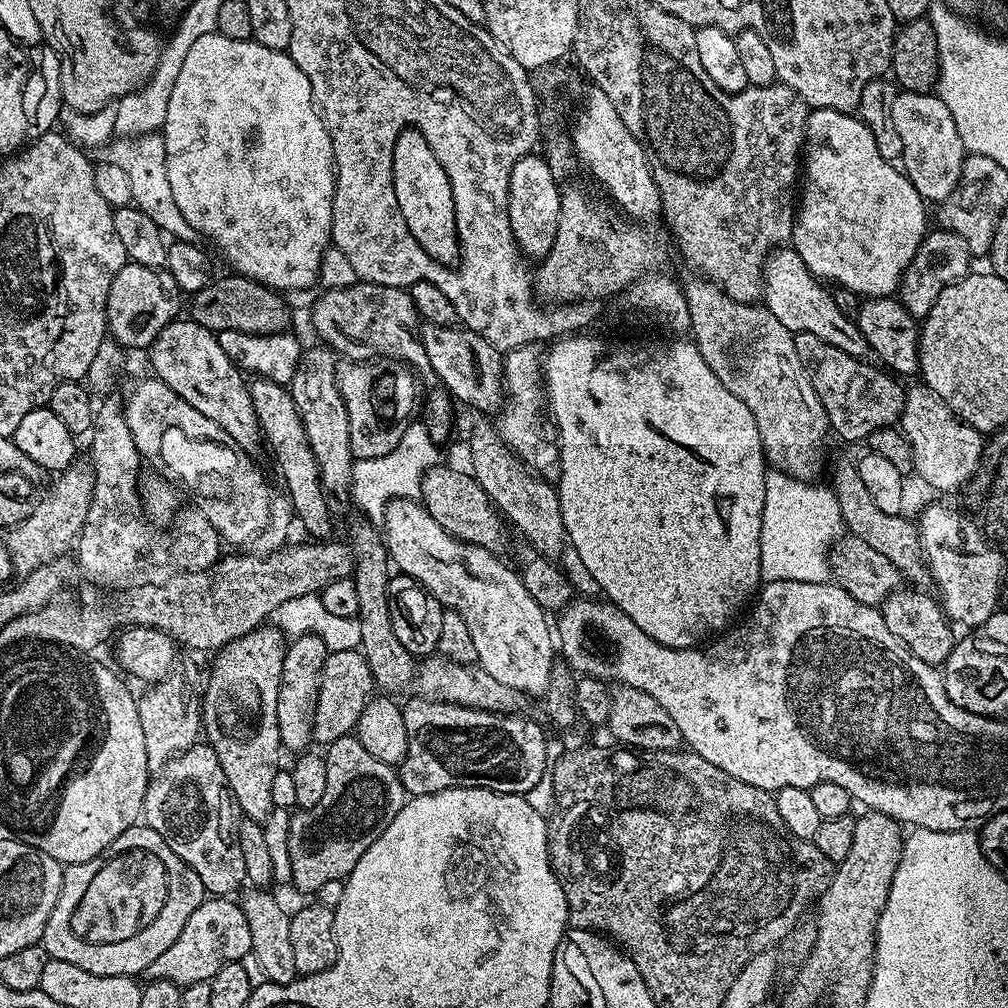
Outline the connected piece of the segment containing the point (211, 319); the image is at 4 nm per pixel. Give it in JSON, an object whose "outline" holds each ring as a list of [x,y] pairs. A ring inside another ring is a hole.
{"outline":[[[231,274],[213,279],[202,290],[191,293],[192,312],[190,319],[198,322],[198,326],[206,326],[211,332],[238,330],[248,334],[274,334],[283,332],[289,327],[292,312],[283,300],[281,293],[275,288],[267,288],[257,280],[248,276]]]}

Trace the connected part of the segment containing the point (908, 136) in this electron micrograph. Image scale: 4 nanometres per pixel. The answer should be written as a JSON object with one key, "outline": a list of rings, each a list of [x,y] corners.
{"outline":[[[899,91],[893,103],[894,128],[902,141],[902,170],[923,199],[942,202],[959,189],[966,153],[954,116],[935,93]]]}

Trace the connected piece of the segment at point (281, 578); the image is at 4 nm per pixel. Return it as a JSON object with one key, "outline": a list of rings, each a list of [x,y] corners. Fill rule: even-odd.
{"outline":[[[329,539],[327,542],[308,542],[296,544],[293,548],[283,546],[273,552],[253,554],[254,556],[228,556],[213,562],[208,568],[197,567],[196,572],[184,572],[181,576],[172,576],[168,584],[156,584],[153,588],[140,588],[128,600],[124,616],[129,625],[141,624],[147,628],[157,628],[168,633],[177,645],[197,648],[200,652],[215,653],[234,638],[242,638],[255,632],[265,623],[264,620],[275,613],[287,599],[299,595],[319,593],[330,582],[347,580],[351,577],[356,560],[347,543]]]}

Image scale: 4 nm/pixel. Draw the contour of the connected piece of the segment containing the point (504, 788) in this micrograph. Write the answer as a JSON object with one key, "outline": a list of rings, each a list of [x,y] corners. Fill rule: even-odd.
{"outline":[[[415,698],[409,704],[403,705],[404,717],[406,718],[406,754],[404,760],[398,765],[398,775],[405,793],[409,797],[429,796],[435,792],[441,792],[447,788],[489,788],[495,792],[514,792],[527,794],[534,786],[538,786],[538,778],[542,778],[550,768],[550,756],[548,760],[548,740],[544,737],[544,728],[535,724],[532,720],[520,716],[524,714],[501,714],[499,712],[484,712],[481,708],[463,708],[461,704],[445,704],[443,700],[435,698]]]}

